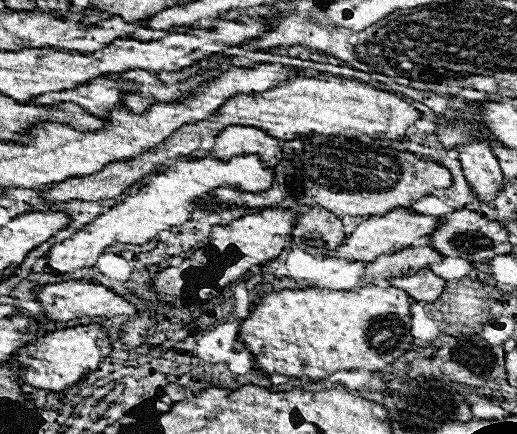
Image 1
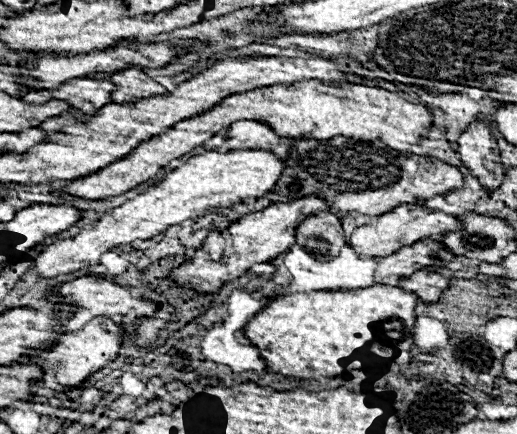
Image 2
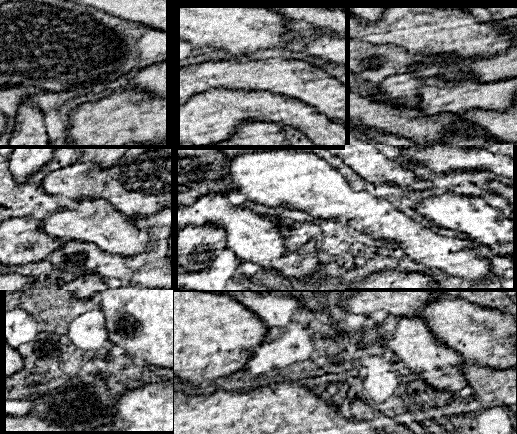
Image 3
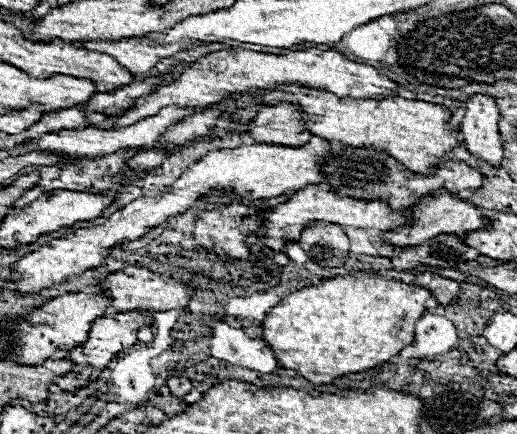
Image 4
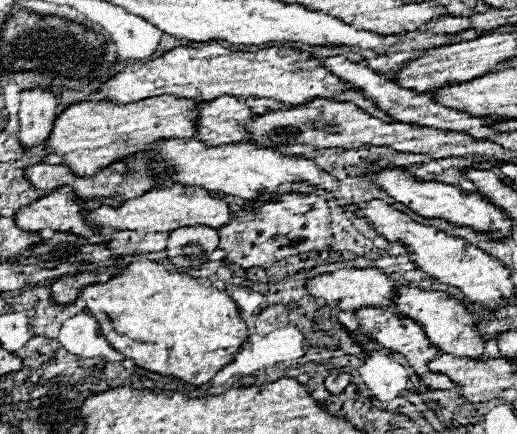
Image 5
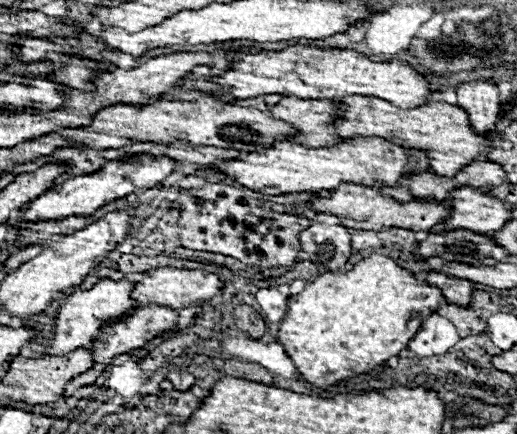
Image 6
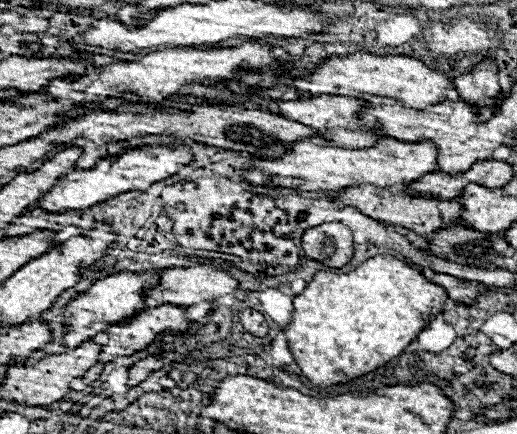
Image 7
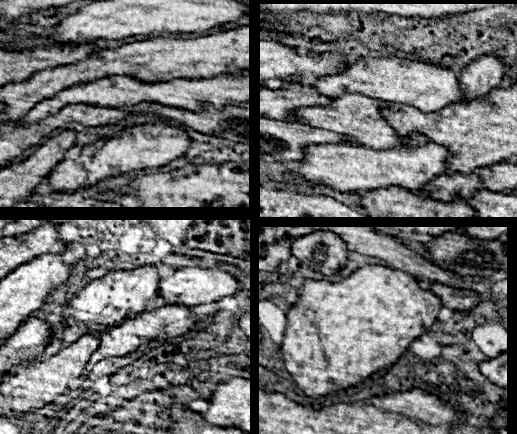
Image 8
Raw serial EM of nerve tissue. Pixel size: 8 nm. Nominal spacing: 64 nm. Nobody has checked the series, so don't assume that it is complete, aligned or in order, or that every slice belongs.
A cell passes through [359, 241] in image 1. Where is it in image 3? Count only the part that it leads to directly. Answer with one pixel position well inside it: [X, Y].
[94, 221]

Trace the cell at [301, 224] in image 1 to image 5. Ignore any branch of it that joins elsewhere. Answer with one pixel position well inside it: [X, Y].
[190, 246]

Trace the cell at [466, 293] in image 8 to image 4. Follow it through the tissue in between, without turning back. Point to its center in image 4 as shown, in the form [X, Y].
[445, 291]

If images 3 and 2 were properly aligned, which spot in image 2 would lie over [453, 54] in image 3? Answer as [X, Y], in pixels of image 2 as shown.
[68, 47]

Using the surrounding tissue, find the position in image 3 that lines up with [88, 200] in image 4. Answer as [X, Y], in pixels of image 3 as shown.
[423, 198]

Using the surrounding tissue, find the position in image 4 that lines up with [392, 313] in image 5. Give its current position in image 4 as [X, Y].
[124, 313]

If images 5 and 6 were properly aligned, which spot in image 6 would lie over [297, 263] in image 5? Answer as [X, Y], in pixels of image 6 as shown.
[219, 263]

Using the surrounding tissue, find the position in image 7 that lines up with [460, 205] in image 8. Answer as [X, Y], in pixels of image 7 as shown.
[459, 201]

